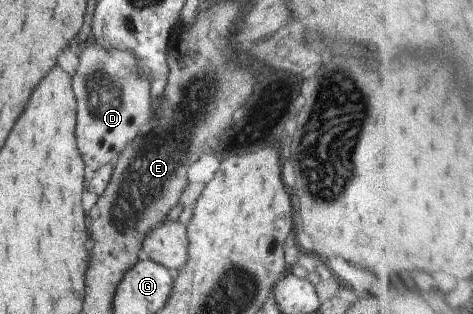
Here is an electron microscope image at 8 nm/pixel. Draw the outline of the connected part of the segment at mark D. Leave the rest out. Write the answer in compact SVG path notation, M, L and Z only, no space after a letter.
M90 39L76 51L77 66L70 74L76 100L74 137L86 174L112 163L137 138L141 126L154 114L150 80L138 73L137 57L125 49L104 49Z

